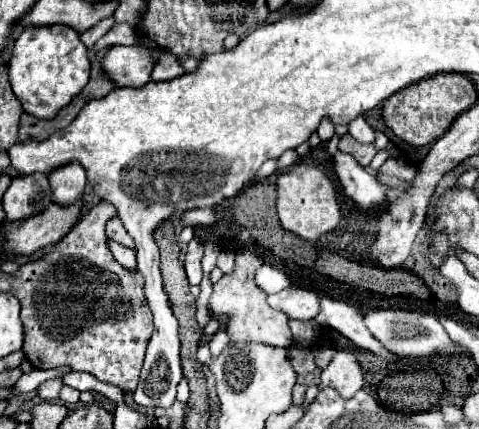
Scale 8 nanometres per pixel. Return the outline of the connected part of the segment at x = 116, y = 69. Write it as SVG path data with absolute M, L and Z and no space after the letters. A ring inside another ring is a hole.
M111 45L101 59L101 69L117 85L127 89L139 89L151 81L151 69L155 59L137 45Z

